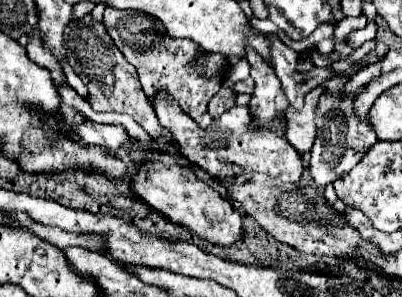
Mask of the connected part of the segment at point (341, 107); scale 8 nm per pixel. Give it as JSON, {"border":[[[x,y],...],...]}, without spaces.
{"border":[[[327,91],[321,95],[319,107],[317,107],[317,121],[315,121],[319,131],[309,159],[309,175],[317,189],[325,189],[343,173],[349,173],[365,155],[365,151],[377,141],[377,135],[369,125],[369,121],[361,121],[355,117],[353,105],[351,105],[353,99],[355,95],[343,95],[341,91]]]}

